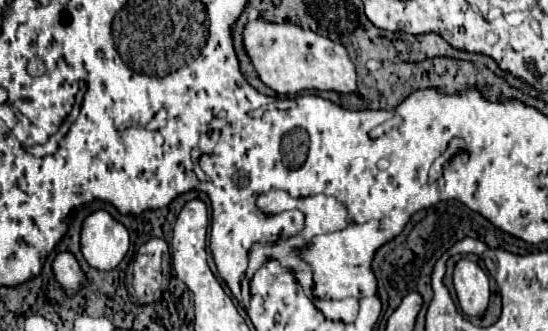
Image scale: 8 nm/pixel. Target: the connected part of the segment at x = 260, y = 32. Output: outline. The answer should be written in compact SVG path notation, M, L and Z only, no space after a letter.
M259 18L259 24L249 20L243 28L243 48L251 58L259 78L277 94L297 94L301 90L335 90L355 92L355 66L347 50L325 36L303 30L295 24L277 24Z

